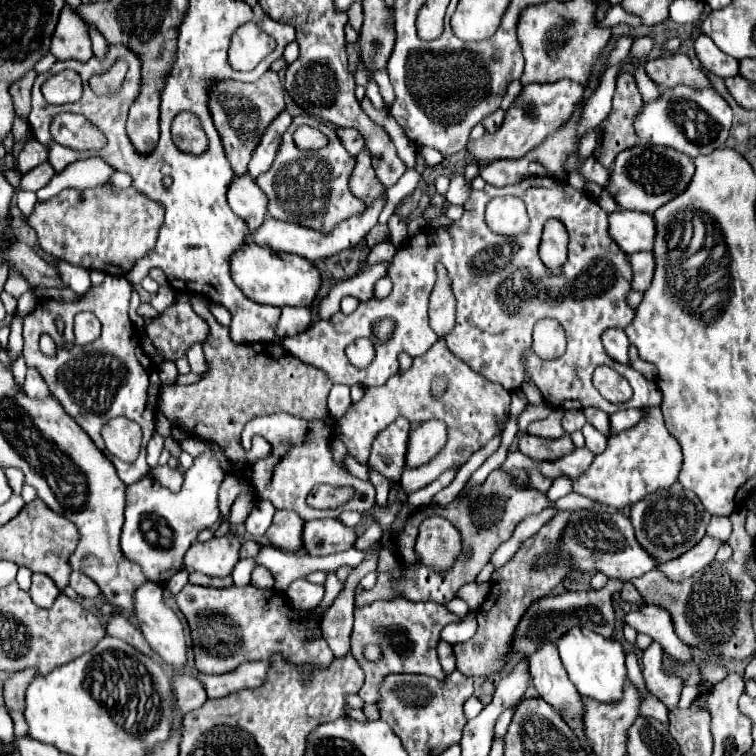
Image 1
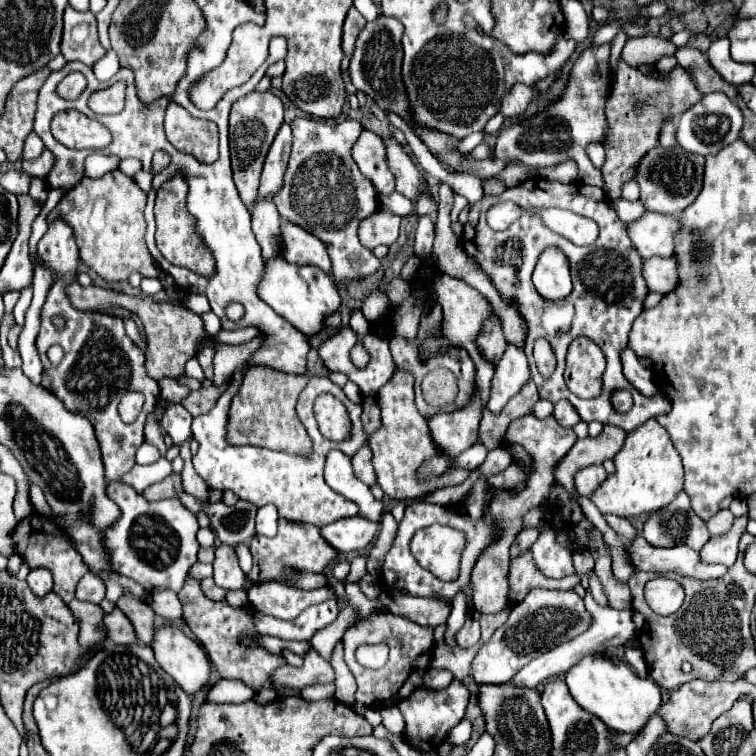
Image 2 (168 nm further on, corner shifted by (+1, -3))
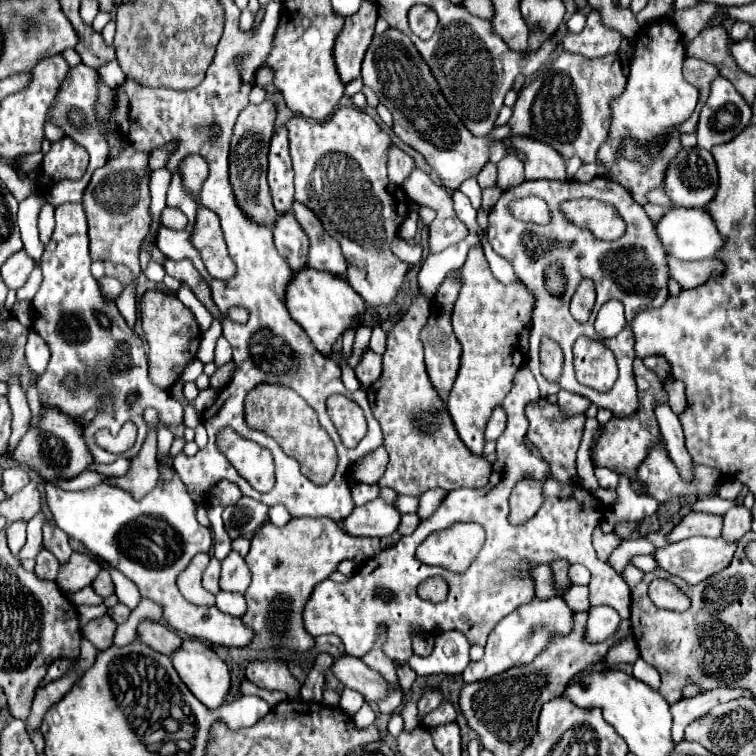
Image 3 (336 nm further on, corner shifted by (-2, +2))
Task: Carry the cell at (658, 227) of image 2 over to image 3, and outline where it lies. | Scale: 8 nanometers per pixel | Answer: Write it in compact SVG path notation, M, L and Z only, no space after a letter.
M676 207L670 209L660 223L656 223L656 231L666 247L666 253L682 259L682 261L696 261L696 259L712 259L724 247L724 237L716 231L714 219L708 215L706 209L684 209Z

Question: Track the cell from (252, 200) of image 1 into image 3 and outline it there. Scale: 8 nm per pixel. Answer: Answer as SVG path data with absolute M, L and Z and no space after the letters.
M280 215L272 227L274 231L274 243L278 253L288 261L294 273L306 269L308 259L308 237L304 235L300 223L296 223L294 215Z

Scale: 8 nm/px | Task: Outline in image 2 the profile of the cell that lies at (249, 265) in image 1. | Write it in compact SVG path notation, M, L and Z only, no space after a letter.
M281 256L265 260L265 272L257 284L257 294L265 300L265 304L269 304L277 314L289 320L305 336L317 334L325 324L325 316L337 312L341 304L335 282L329 274L321 272L321 268L317 266L289 264Z

